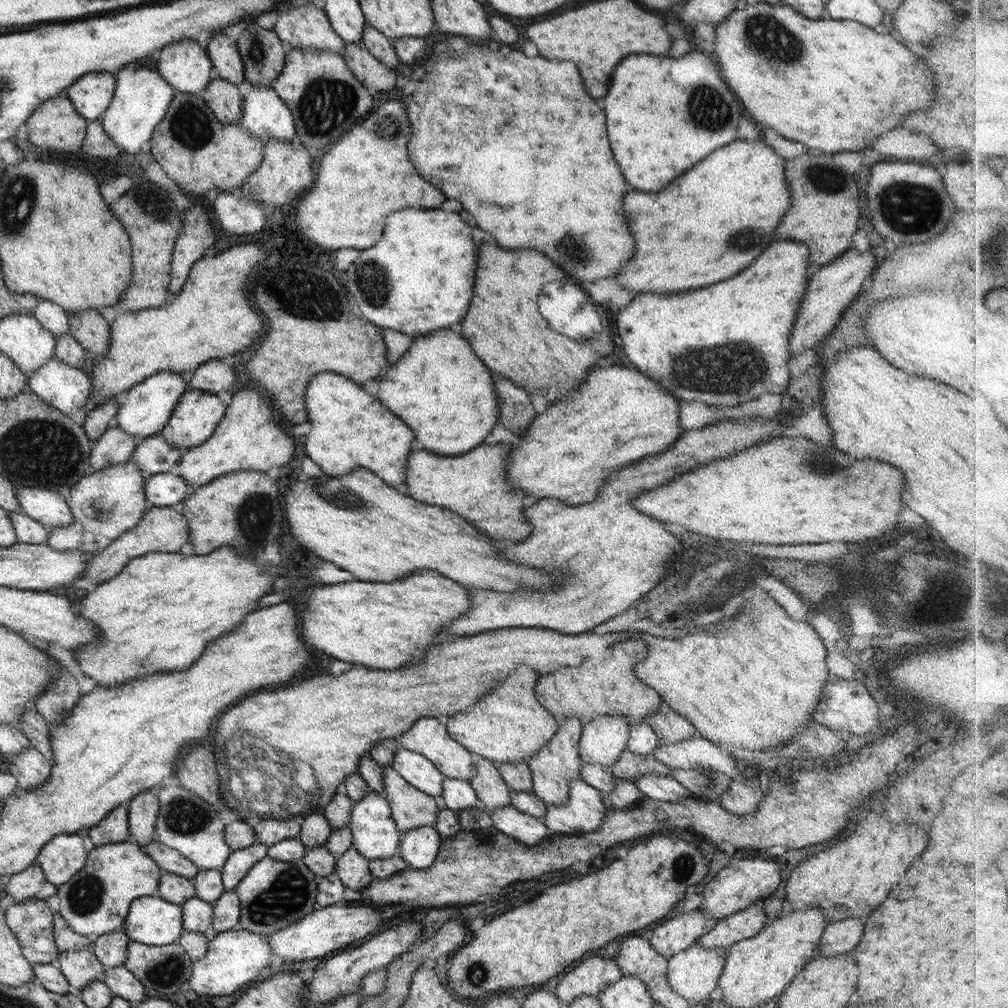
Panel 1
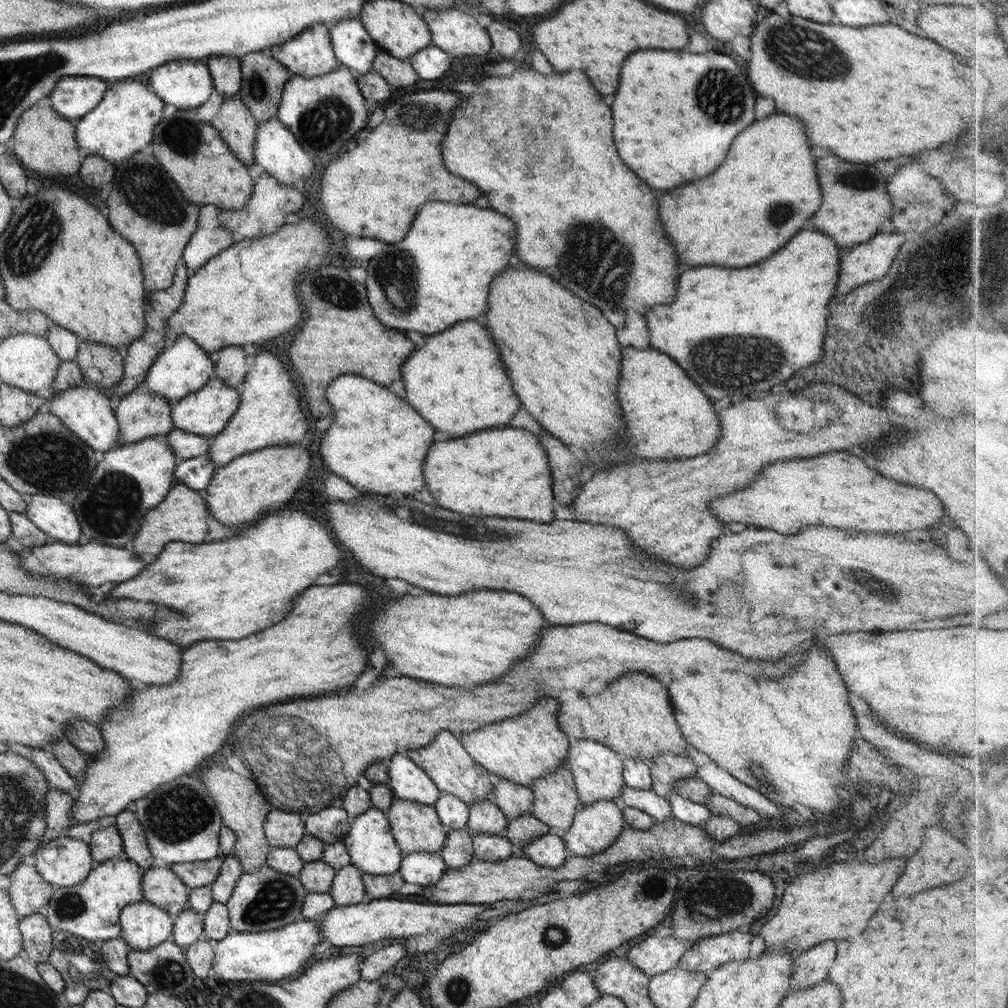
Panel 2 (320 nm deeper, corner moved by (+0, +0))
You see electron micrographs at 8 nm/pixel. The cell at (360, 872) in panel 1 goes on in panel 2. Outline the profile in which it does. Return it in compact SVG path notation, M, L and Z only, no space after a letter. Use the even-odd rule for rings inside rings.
M352 864L338 870L329 893L334 899L335 906L348 906L364 902L366 889L360 870Z

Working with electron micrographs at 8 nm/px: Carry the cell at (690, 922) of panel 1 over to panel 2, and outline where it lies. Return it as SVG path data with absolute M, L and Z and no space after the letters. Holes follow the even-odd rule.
M650 936L642 944L630 947L626 958L646 976L662 974L678 967L678 961L693 943L682 942L673 936Z

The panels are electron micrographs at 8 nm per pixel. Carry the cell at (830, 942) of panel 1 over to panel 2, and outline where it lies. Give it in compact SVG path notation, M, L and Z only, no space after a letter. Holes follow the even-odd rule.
M828 940L795 956L791 968L789 991L808 988L822 982L836 958L836 942Z

